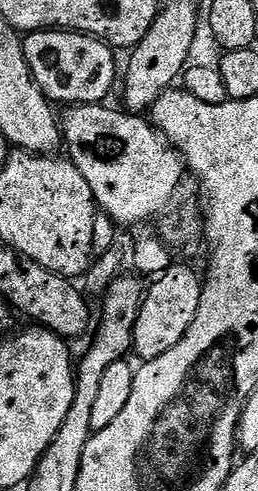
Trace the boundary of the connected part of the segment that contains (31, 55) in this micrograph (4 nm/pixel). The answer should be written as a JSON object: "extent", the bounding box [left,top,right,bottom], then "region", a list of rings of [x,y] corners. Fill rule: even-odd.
{"extent":[23,29,117,107],"region":[[[46,29],[29,33],[23,38],[24,58],[32,72],[36,85],[53,103],[71,107],[74,105],[99,105],[107,102],[112,84],[117,84],[116,57],[111,45],[90,37],[86,33],[74,33],[59,29]]]}

